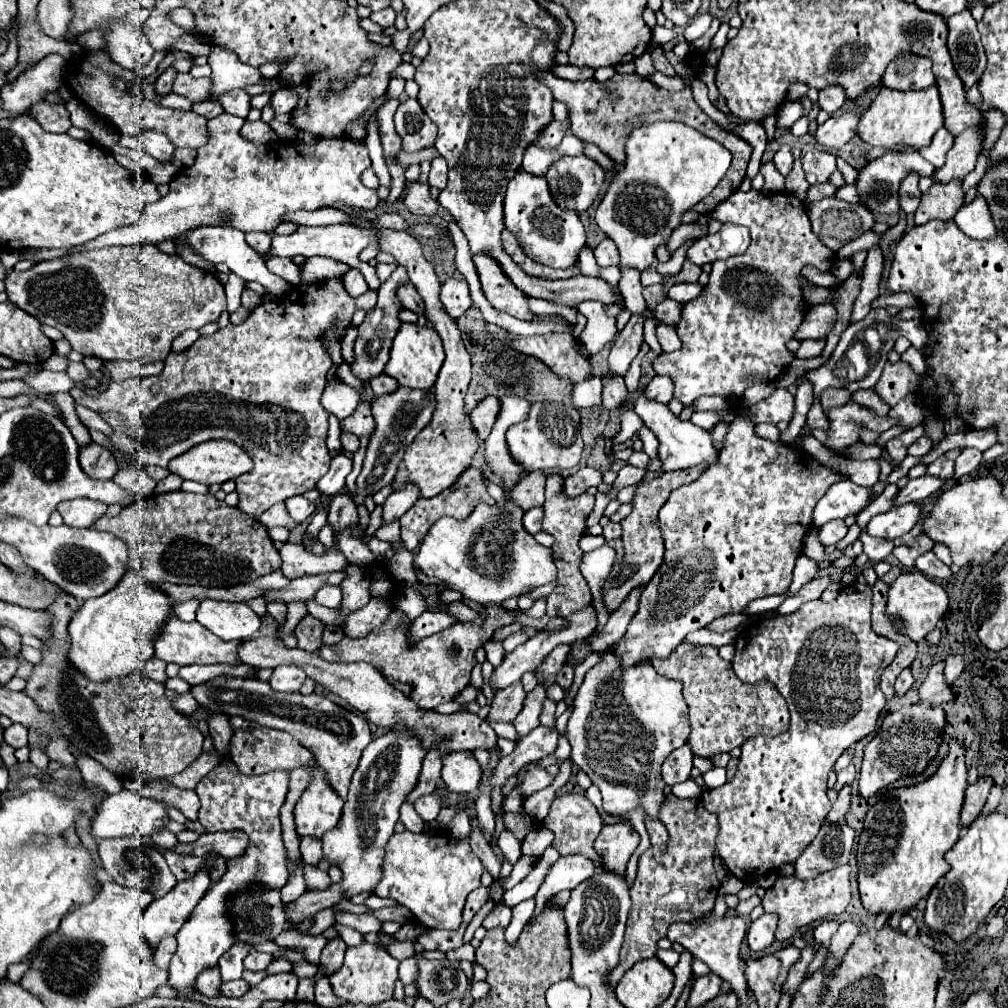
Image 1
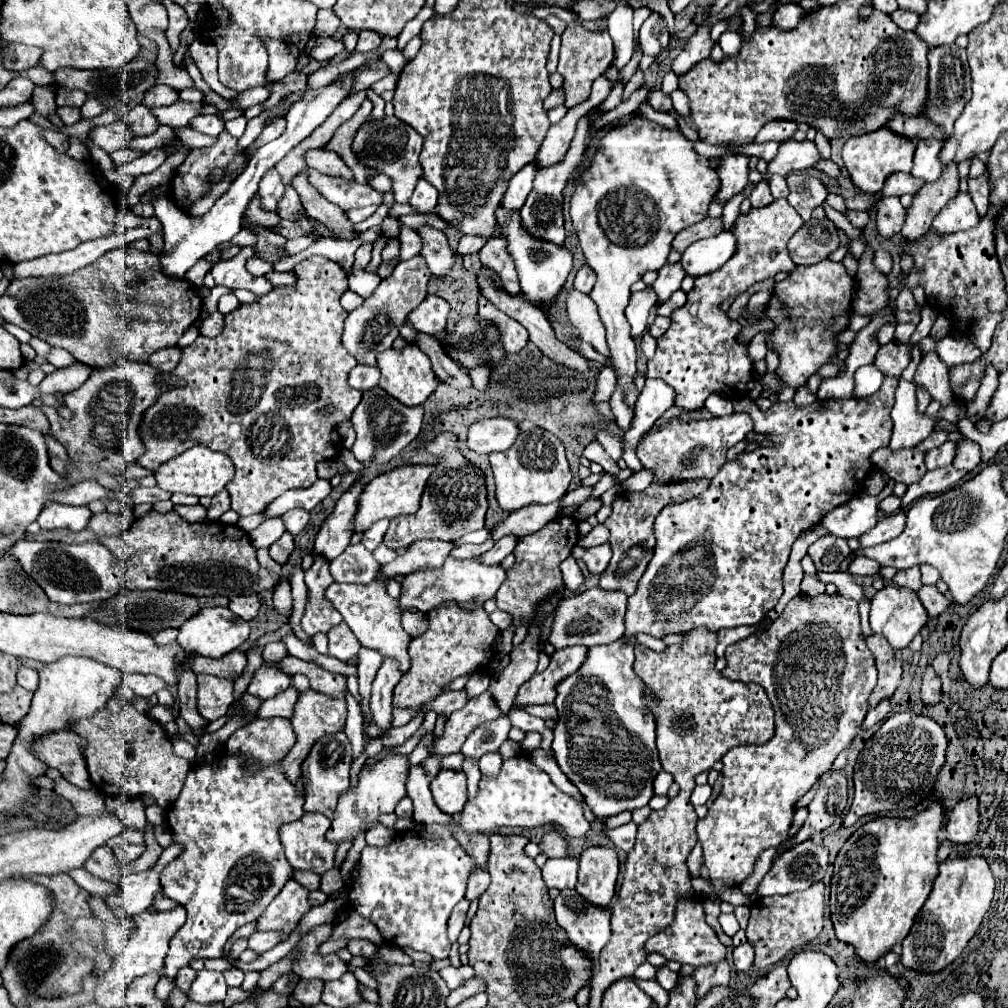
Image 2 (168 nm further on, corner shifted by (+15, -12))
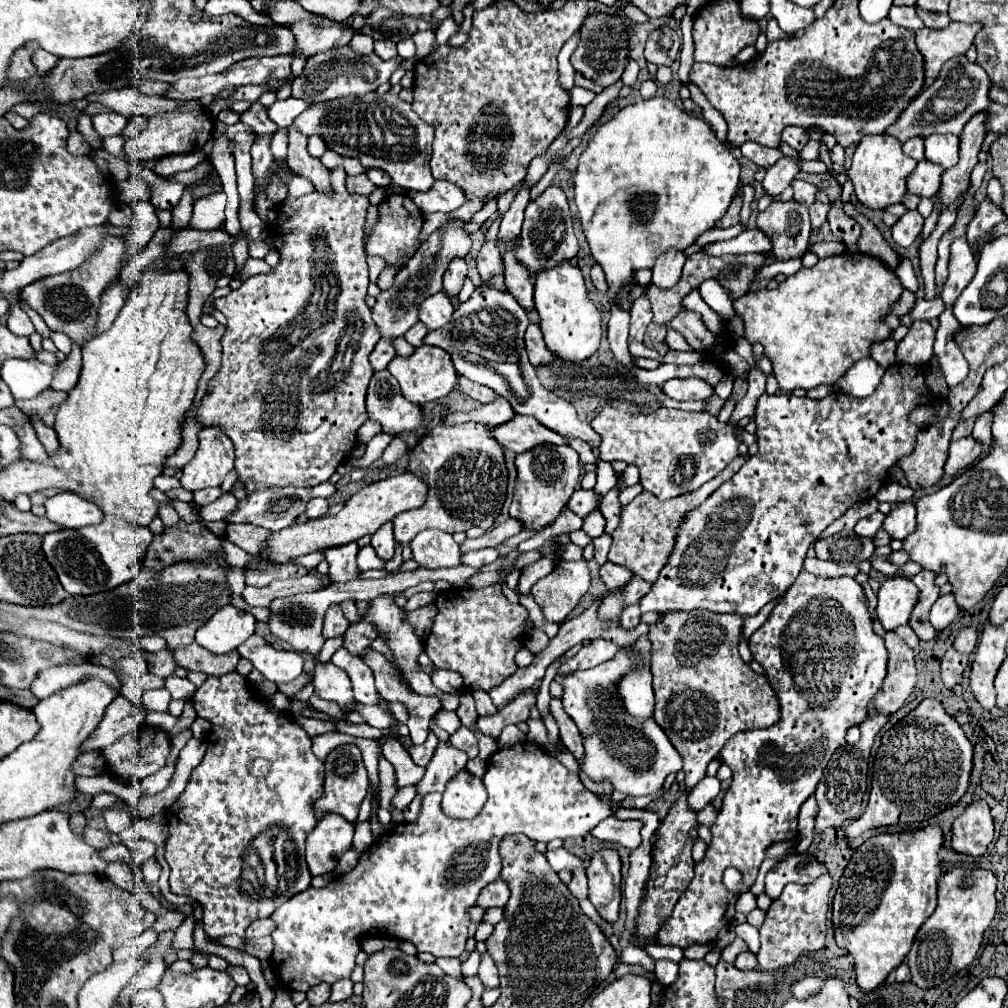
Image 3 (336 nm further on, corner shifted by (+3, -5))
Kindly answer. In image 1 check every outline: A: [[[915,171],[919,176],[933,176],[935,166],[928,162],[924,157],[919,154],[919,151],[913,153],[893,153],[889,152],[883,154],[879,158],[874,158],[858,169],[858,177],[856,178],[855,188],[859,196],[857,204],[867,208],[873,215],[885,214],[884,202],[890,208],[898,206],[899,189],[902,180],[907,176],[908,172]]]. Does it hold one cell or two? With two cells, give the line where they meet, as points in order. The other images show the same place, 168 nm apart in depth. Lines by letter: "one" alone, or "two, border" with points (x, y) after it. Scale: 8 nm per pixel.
A: one

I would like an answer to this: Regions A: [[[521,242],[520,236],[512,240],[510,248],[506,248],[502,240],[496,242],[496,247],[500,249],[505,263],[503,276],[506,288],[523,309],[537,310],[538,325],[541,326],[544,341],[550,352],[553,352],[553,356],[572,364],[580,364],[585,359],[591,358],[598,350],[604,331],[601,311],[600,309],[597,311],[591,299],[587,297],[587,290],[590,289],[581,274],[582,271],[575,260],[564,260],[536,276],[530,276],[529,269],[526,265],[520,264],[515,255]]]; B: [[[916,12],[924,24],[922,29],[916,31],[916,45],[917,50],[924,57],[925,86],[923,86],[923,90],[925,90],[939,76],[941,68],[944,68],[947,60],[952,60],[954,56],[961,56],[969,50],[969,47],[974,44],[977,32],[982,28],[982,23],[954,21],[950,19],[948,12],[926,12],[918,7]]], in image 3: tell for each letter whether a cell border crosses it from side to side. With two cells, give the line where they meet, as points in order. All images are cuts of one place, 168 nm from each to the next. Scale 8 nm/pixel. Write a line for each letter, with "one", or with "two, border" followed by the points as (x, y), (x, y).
A: two, border (534, 276), (533, 292), (534, 307)
B: two, border (951, 20), (942, 28), (924, 26)

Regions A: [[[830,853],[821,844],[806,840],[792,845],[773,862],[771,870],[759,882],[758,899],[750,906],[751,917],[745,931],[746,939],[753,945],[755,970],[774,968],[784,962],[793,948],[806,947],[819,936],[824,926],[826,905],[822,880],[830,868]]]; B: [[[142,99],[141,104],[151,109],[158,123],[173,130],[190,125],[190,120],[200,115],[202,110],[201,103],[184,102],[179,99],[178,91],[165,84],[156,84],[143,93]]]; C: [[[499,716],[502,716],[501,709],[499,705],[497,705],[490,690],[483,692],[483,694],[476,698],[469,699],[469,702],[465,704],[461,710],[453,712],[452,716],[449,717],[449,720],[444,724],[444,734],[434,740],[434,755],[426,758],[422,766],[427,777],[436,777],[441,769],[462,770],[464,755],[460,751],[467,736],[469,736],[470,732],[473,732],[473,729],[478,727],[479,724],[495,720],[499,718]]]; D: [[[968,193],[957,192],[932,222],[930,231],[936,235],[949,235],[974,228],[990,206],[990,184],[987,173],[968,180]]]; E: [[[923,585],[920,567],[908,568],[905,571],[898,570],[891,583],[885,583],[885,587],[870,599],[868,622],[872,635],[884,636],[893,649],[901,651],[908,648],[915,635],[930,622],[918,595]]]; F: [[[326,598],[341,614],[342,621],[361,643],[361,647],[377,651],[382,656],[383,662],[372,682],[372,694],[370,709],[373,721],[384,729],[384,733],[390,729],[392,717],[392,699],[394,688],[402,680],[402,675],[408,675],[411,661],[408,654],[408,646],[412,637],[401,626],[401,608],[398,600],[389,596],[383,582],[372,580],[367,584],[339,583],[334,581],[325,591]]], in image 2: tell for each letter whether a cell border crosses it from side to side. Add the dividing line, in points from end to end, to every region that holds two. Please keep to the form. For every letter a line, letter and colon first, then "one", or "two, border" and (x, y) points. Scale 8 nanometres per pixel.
A: two, border (821, 881), (816, 881), (805, 889), (758, 898)
B: two, border (178, 99), (168, 105), (151, 109)
C: two, border (459, 752), (444, 755), (437, 762), (441, 768)
D: two, border (968, 192), (973, 206), (980, 217)
E: two, border (891, 582), (913, 589), (917, 593)
F: two, border (383, 659), (388, 658), (401, 675)

